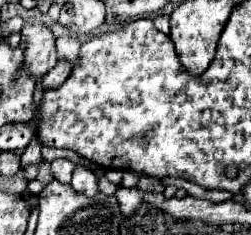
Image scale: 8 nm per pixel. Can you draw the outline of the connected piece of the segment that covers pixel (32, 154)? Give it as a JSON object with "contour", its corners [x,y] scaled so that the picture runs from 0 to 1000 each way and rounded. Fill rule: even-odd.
{"contour":[[[131,583],[84,660],[84,702],[155,694],[163,685],[163,626],[171,626],[171,609],[155,609],[155,591]]]}

